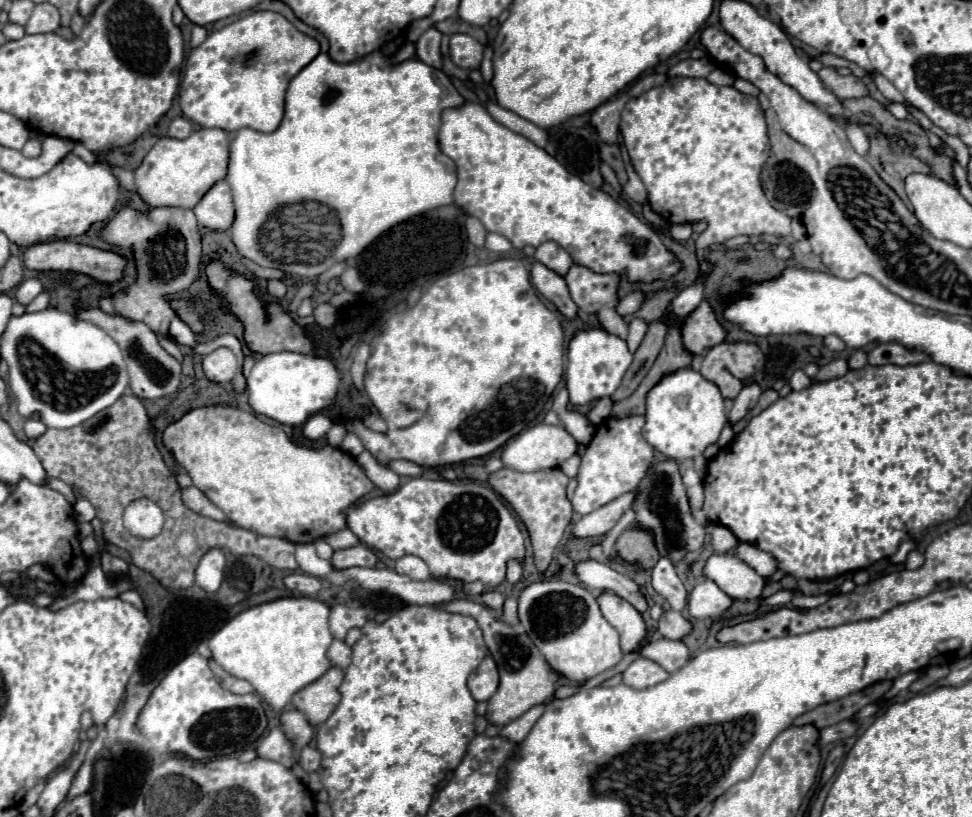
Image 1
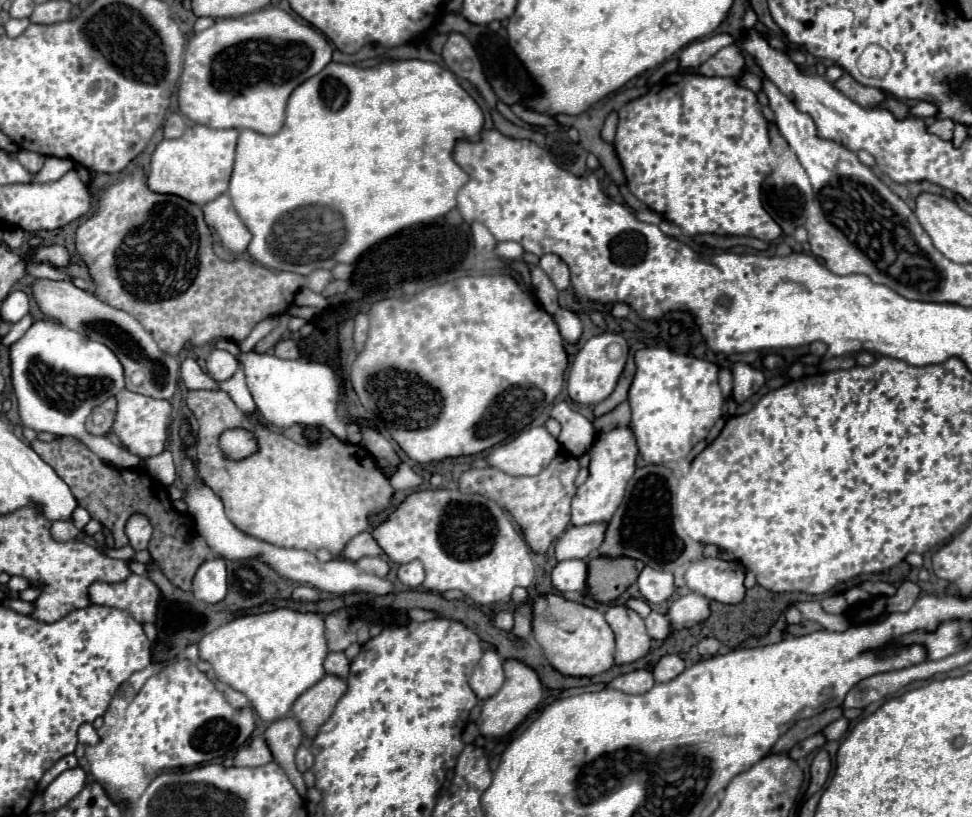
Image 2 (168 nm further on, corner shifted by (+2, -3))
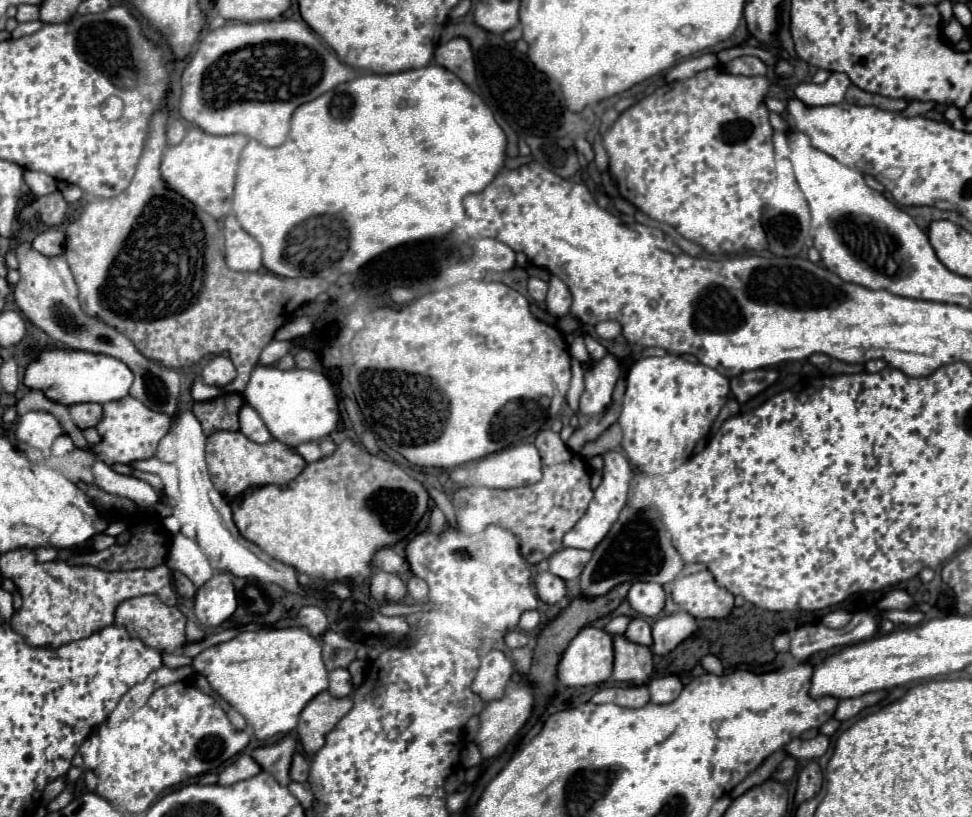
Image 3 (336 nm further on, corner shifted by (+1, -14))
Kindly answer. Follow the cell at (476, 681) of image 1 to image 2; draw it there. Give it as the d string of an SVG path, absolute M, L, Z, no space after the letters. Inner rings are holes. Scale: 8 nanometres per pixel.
M488 649L478 667L474 669L472 677L470 677L470 689L476 693L476 697L480 701L496 695L500 691L504 683L504 671L502 671L502 657L494 651L494 649Z

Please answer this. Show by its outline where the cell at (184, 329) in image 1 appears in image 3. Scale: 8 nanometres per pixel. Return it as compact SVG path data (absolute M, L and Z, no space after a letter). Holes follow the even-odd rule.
M257 366L251 372L243 398L263 418L271 436L287 446L317 442L319 438L331 434L339 420L337 398L327 376L313 370L279 370L275 366Z

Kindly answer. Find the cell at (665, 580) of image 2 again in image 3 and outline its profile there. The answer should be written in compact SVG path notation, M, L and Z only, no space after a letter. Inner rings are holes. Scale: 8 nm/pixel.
M635 582L627 592L627 600L635 612L647 618L655 618L663 612L665 592L655 582Z

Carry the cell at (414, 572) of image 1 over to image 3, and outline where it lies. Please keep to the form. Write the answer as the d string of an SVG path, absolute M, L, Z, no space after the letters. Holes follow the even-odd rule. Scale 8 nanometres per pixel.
M413 576L413 578L407 582L407 590L409 590L409 594L411 594L415 600L425 600L425 598L427 598L427 592L429 592L427 582L421 580L421 578L417 578L417 576Z

